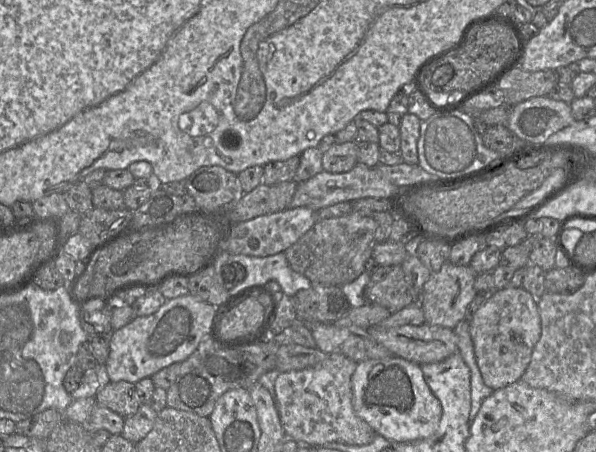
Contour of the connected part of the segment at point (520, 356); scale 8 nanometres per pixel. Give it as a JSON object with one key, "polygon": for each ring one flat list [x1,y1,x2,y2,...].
{"polygon":[[522,287,494,290,473,315,469,332,477,365,486,386,494,391,521,379,541,336,538,300]]}

